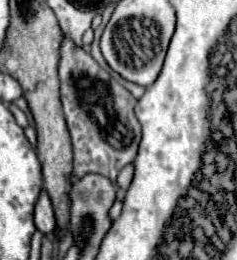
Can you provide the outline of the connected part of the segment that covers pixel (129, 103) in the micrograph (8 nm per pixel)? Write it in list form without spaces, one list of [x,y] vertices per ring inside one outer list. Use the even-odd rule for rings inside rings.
[[[66,34],[60,44],[60,94],[64,106],[64,118],[72,136],[74,146],[74,178],[82,178],[90,172],[106,176],[110,182],[116,182],[120,168],[134,162],[140,142],[140,124],[134,116],[136,98],[118,84],[98,62],[76,46]]]

